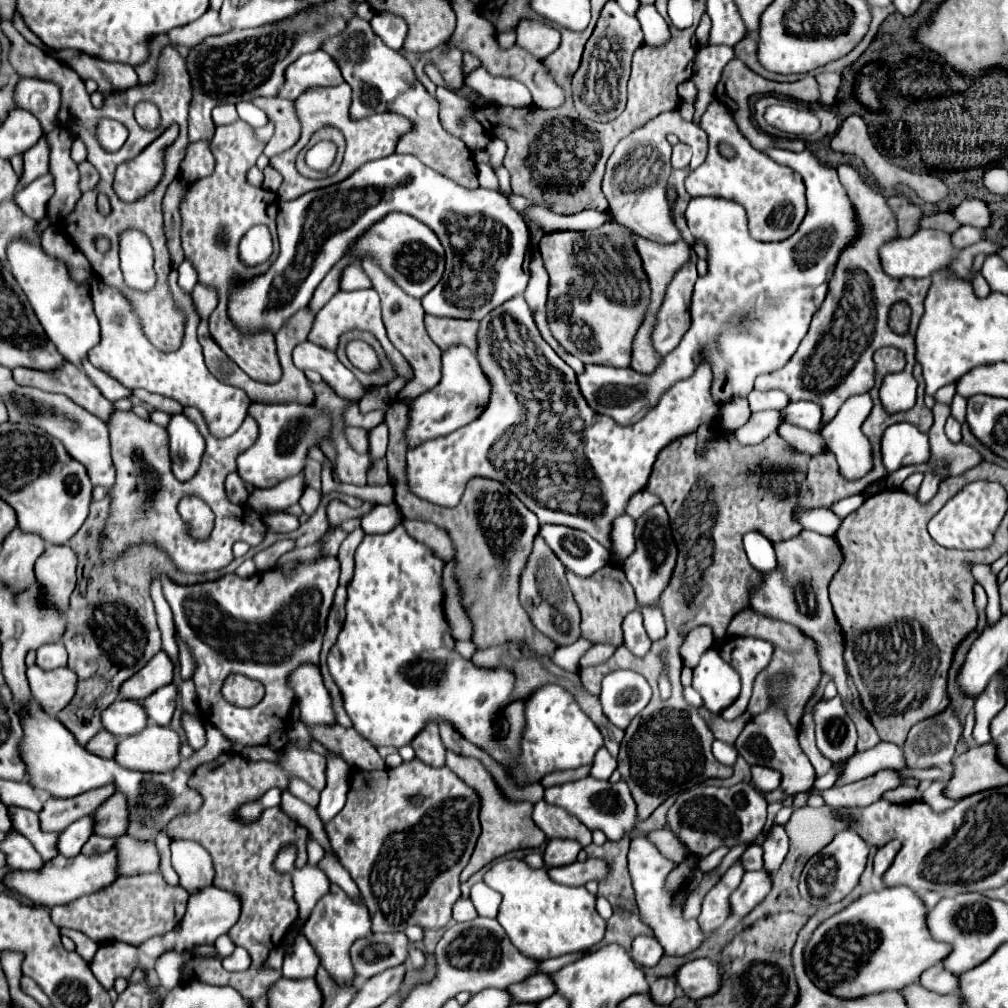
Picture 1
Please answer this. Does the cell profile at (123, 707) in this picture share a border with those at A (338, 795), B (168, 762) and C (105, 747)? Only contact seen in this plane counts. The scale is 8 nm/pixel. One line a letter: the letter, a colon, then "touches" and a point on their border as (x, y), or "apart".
A: apart
B: touches (136, 733)
C: touches (111, 733)

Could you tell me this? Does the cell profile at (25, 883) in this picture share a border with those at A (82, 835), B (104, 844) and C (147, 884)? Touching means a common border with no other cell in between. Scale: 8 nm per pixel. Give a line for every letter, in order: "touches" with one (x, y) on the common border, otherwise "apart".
A: touches (69, 856)
B: touches (97, 852)
C: touches (86, 894)

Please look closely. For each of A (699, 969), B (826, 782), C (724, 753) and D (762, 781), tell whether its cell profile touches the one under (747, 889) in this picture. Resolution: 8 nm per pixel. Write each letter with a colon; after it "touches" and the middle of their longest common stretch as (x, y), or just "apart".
A: apart
B: apart
C: apart
D: apart

